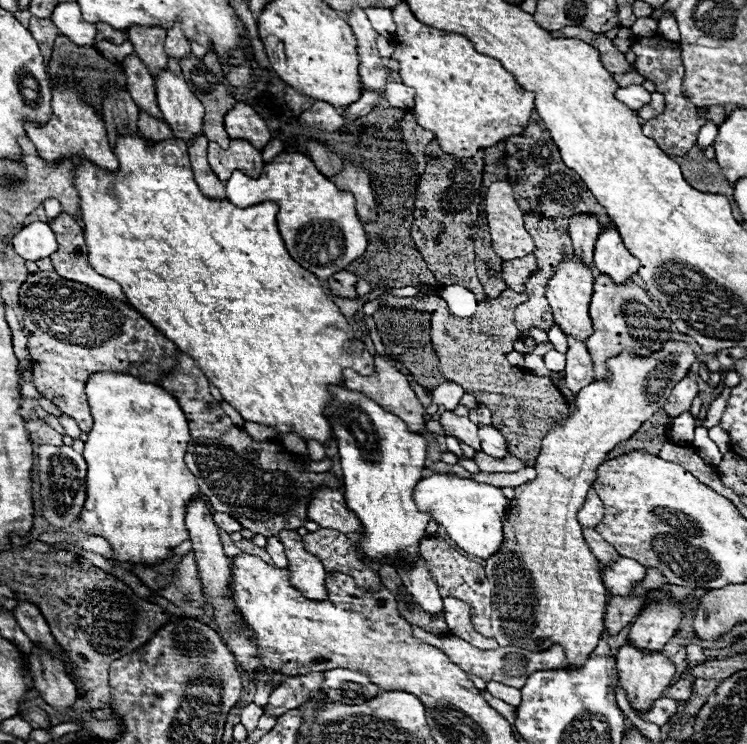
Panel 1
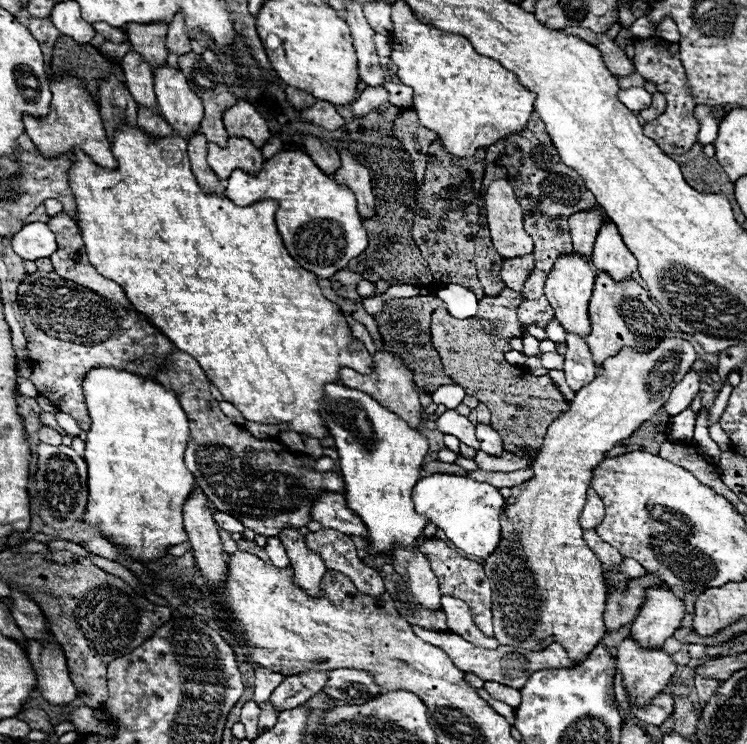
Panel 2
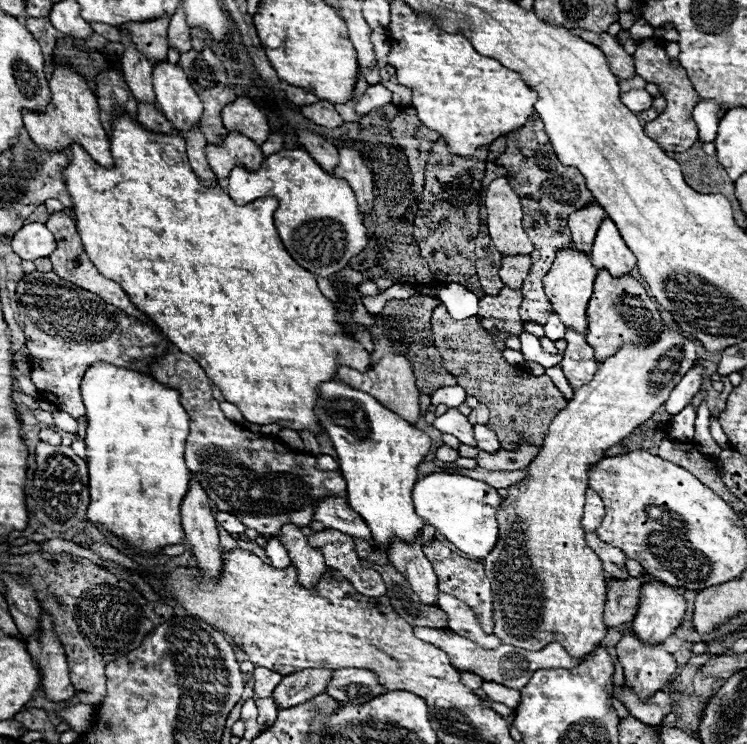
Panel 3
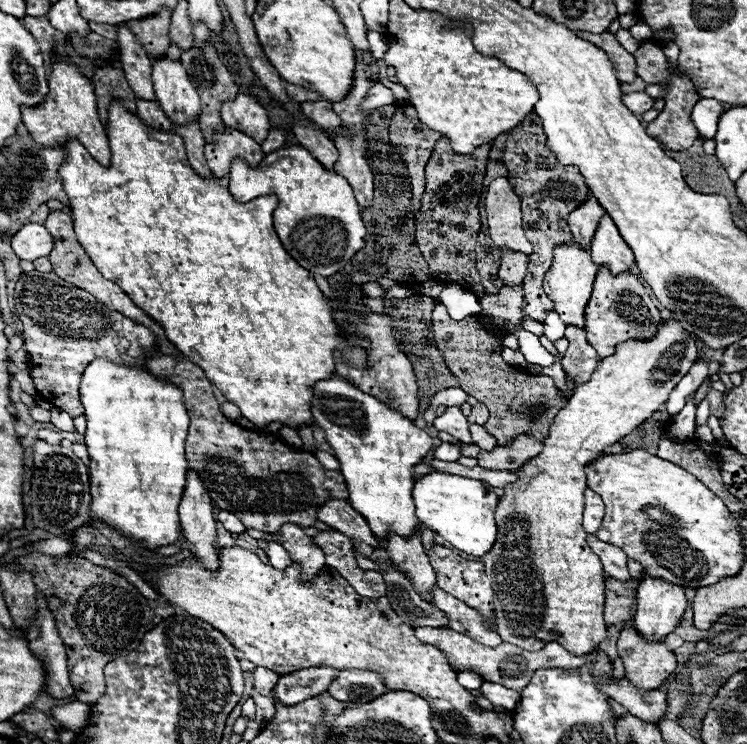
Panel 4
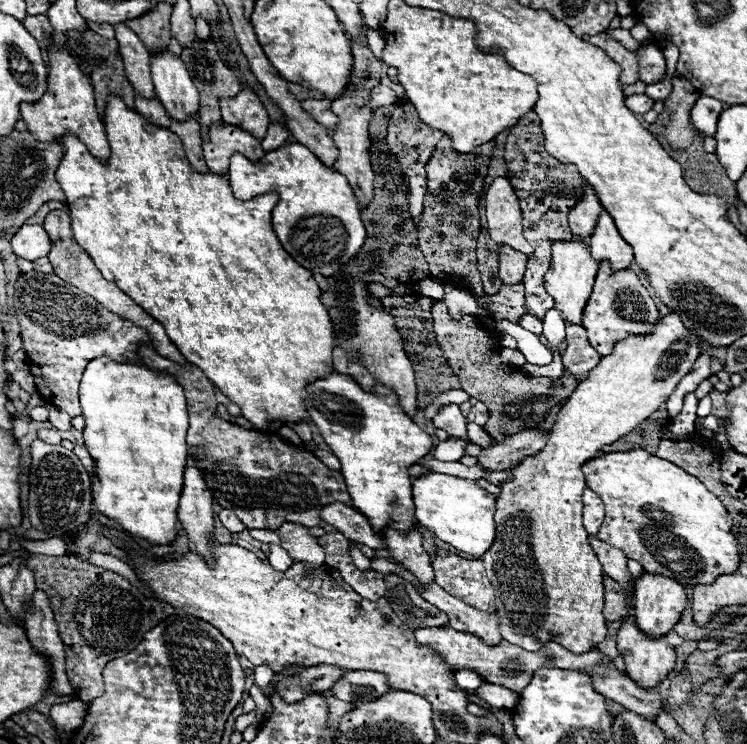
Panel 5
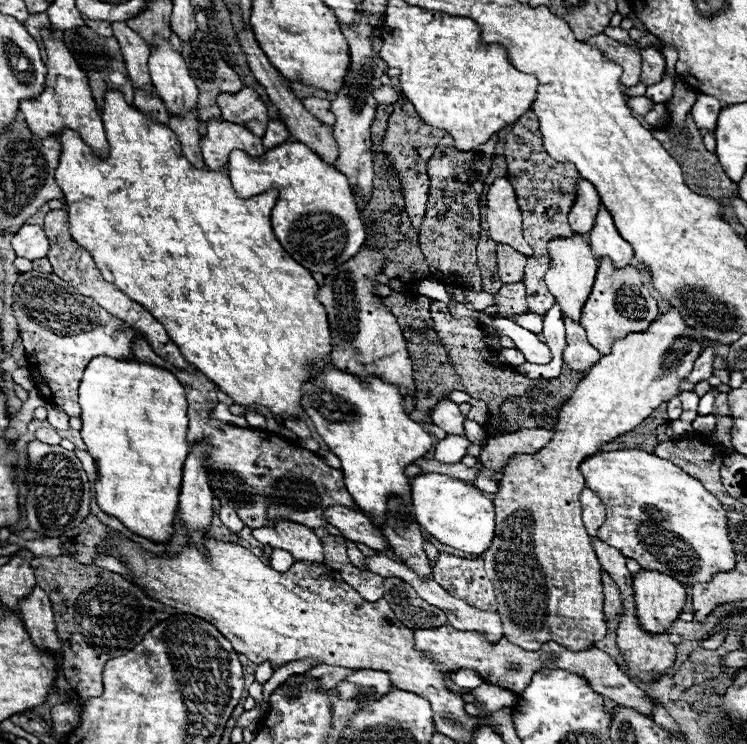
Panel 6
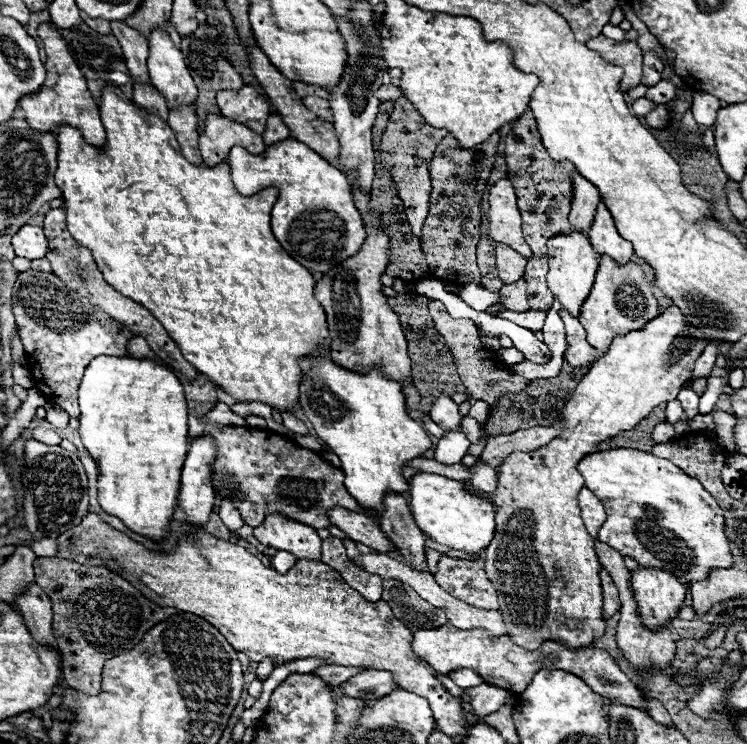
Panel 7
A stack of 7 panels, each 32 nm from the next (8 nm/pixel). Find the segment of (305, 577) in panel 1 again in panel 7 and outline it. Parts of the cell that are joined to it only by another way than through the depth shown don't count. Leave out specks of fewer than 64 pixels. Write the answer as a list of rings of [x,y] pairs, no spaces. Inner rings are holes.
[[[280,514],[268,516],[262,526],[254,528],[254,536],[266,546],[292,552],[298,560],[320,560],[322,556],[322,540],[316,530]]]

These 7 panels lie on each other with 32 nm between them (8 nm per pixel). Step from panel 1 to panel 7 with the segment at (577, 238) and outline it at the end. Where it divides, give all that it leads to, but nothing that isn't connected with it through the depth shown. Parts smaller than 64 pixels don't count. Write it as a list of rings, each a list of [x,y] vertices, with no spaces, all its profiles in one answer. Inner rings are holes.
[[[576,174],[574,176],[574,200],[572,200],[572,210],[570,210],[572,230],[586,232],[592,226],[598,202],[600,202],[600,194],[594,188],[594,184],[590,184],[580,174]]]

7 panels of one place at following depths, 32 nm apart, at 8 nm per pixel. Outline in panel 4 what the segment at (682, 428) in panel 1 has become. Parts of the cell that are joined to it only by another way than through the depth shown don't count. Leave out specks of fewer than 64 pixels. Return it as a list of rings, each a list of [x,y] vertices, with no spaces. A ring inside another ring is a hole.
[[[690,398],[686,402],[686,406],[682,408],[682,412],[672,416],[670,426],[668,426],[670,438],[674,438],[674,440],[694,438],[694,420],[696,420],[696,406],[694,406],[694,398]]]

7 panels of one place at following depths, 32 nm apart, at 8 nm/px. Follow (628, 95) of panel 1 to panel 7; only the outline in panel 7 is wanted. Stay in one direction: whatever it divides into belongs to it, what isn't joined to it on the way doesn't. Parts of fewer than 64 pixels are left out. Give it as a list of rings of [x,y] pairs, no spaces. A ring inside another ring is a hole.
[[[636,98],[636,100],[632,100],[630,102],[632,104],[632,110],[638,114],[638,116],[646,116],[656,104],[652,102],[652,100],[648,100],[648,98]]]

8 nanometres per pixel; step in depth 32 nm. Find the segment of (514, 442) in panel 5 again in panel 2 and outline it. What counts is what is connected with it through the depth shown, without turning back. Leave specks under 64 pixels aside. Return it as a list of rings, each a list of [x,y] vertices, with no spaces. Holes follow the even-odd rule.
[[[478,452],[474,460],[478,468],[486,472],[516,472],[516,470],[528,468],[528,462],[530,462],[530,458],[522,458],[510,452],[506,452],[504,456],[488,456],[486,452]]]

